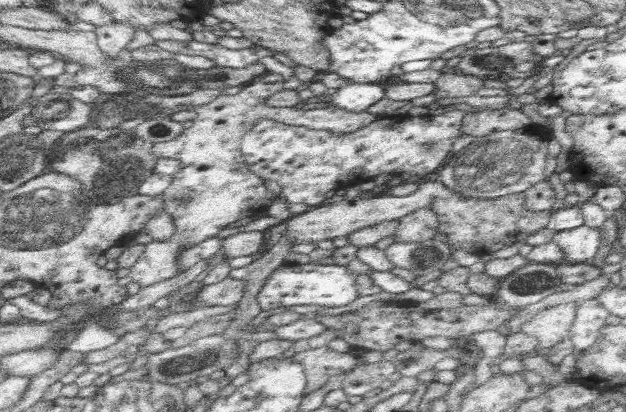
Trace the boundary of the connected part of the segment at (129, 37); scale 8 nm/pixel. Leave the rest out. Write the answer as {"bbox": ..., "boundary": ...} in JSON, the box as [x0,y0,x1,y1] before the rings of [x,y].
{"bbox":[96,23,135,61],"boundary":[[[110,23],[96,28],[97,43],[100,50],[108,55],[112,61],[118,58],[118,52],[126,48],[135,39],[135,29],[130,23]]]}

